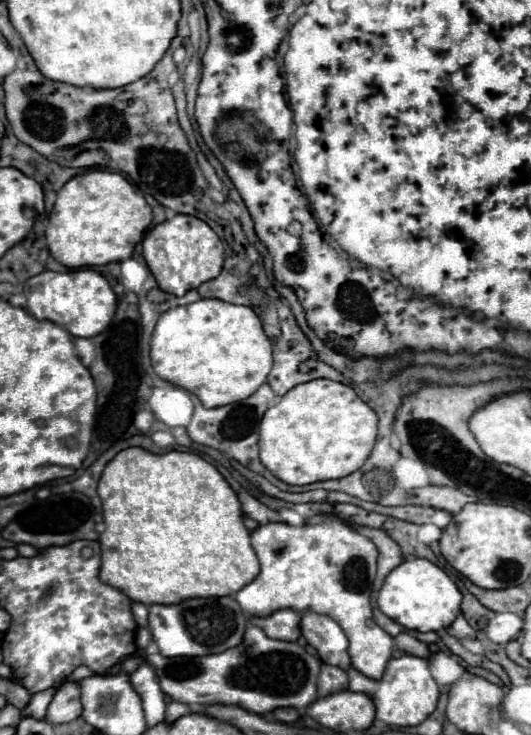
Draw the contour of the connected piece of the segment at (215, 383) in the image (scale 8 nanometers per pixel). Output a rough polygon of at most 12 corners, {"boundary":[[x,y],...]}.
{"boundary":[[200,299],[160,315],[150,359],[204,407],[266,383],[250,307]]}

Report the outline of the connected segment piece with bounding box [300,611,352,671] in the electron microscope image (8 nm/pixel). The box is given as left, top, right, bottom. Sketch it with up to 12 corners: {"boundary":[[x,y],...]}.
{"boundary":[[302,613],[302,635],[324,663],[352,667],[348,639],[334,619]]}

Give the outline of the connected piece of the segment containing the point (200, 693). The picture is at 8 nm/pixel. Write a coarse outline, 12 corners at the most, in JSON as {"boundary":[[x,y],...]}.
{"boundary":[[260,627],[220,655],[132,655],[186,705],[304,709],[320,659]]}

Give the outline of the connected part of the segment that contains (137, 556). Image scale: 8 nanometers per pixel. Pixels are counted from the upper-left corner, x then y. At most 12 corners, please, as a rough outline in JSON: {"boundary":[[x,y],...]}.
{"boundary":[[124,449],[98,483],[100,579],[132,601],[258,577],[200,455]]}

